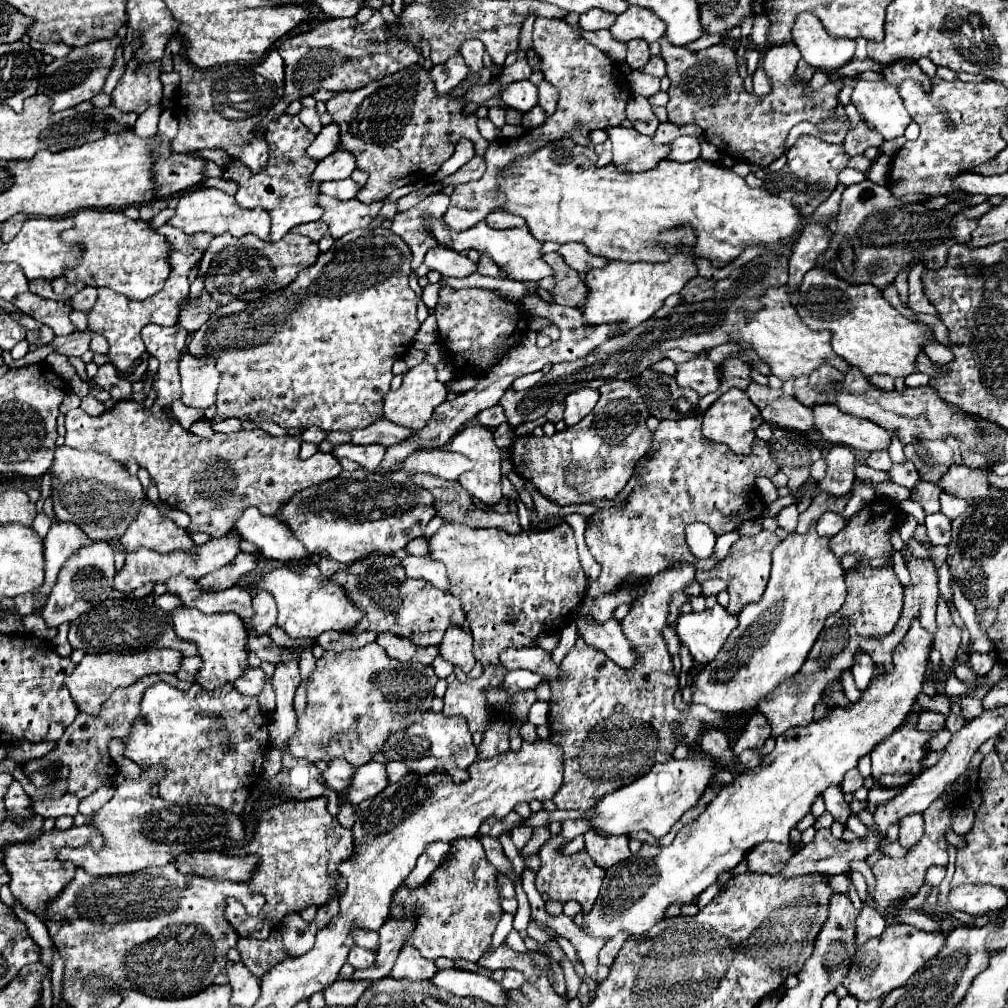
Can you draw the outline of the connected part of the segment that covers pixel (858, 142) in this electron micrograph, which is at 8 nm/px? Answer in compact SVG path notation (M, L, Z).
M860 121L854 129L848 131L848 135L844 139L844 149L852 157L852 155L864 153L868 147L880 147L882 141L884 139L880 137L880 133L876 133L874 129L868 129L868 125L864 121Z

